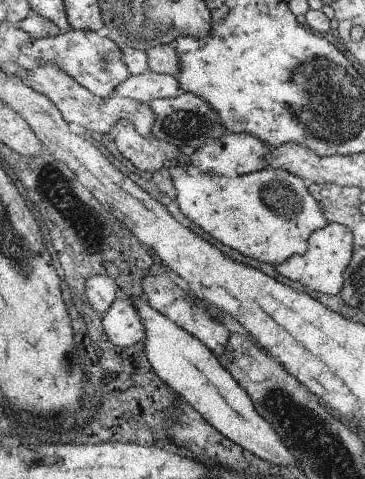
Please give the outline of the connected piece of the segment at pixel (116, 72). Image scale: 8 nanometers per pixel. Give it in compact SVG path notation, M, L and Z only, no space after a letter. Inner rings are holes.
M70 30L56 36L39 38L33 40L29 47L22 49L23 53L31 57L58 64L77 83L102 98L115 95L117 87L132 75L130 68L126 66L122 50L122 47L108 36L100 37L97 32L89 30Z

